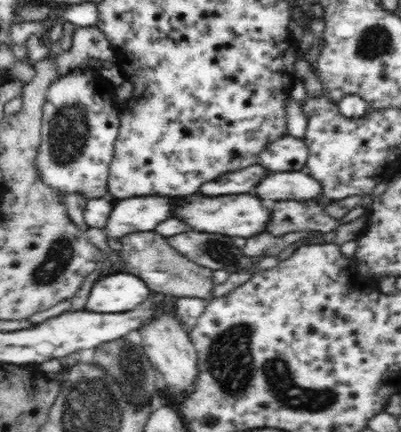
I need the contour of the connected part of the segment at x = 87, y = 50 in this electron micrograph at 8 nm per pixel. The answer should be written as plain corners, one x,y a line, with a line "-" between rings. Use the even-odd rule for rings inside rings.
78,26
73,32
72,46
56,59
56,75
66,76
75,69
87,67
90,60
114,61
107,36
95,26

